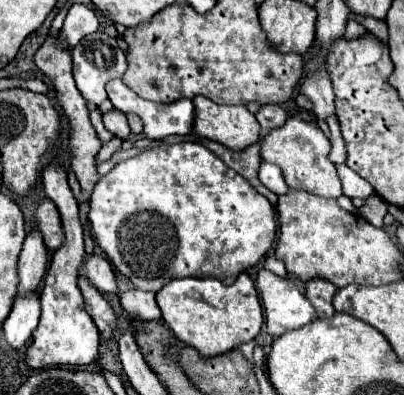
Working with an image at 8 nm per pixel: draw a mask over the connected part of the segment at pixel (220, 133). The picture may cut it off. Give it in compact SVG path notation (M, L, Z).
M205 96L193 98L193 132L231 150L245 150L261 138L261 126L245 106L221 106Z

